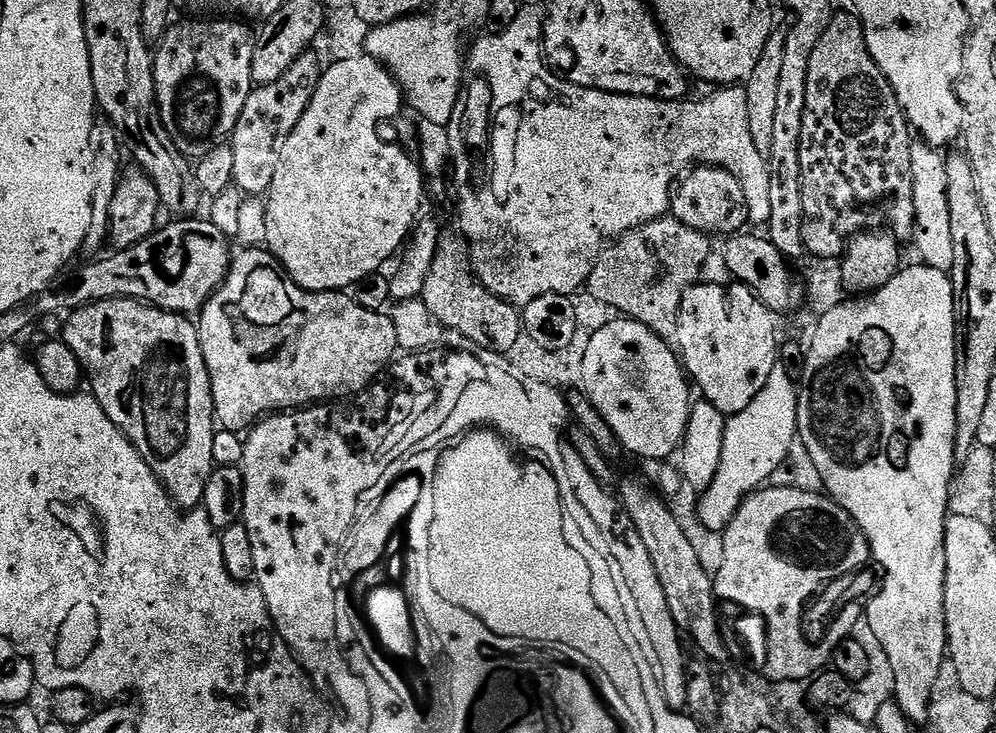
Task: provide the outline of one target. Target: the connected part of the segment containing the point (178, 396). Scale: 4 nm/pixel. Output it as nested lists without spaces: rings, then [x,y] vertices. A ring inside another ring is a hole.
[[[99,300],[77,307],[67,317],[62,339],[78,358],[86,380],[92,383],[91,395],[118,426],[120,433],[135,446],[138,454],[164,485],[181,509],[201,507],[206,482],[213,470],[214,438],[218,431],[212,379],[202,354],[200,333],[187,315],[167,312],[143,300]]]

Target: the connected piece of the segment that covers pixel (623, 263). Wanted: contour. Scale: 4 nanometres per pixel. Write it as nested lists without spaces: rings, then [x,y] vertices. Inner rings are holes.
[[[661,216],[613,239],[594,262],[586,290],[627,319],[641,320],[654,334],[675,342],[682,298],[701,279],[700,267],[712,252],[711,243],[705,233],[686,226],[675,216]]]

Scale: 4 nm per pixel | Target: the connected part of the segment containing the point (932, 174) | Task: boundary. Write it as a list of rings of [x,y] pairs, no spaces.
[[[914,142],[910,146],[910,178],[914,182],[914,218],[916,231],[914,245],[919,263],[927,268],[942,270],[951,273],[954,266],[954,237],[950,235],[950,197],[946,195],[946,156],[943,151],[937,150],[931,144]]]

